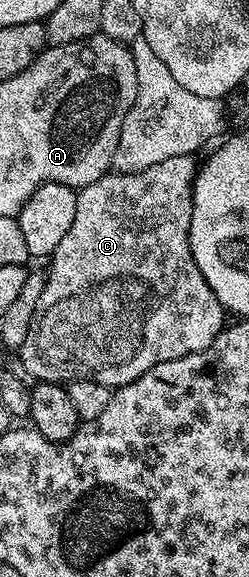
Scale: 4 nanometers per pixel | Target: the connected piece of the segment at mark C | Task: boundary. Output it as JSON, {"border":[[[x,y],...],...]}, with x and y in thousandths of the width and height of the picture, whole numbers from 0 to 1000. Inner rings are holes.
{"border":[[[731,269],[727,272],[679,272],[679,279],[647,279],[631,286],[598,286],[598,293],[578,296],[434,300],[410,303],[390,314],[373,314],[373,321],[313,326],[309,376],[293,376],[293,390],[277,390],[277,404],[261,404],[261,411],[245,411],[245,425],[229,425],[217,442],[201,444],[205,471],[185,471],[189,492],[141,537],[116,584],[100,584],[100,598],[84,598],[68,610],[68,620],[92,627],[96,640],[88,638],[88,641],[129,659],[253,667],[289,657],[353,657],[458,674],[534,662],[550,653],[566,653],[566,646],[614,640],[614,633],[631,633],[647,626],[723,622],[747,615],[819,608],[827,601],[855,598],[855,591],[880,582],[884,574],[900,572],[904,541],[888,522],[871,522],[855,501],[839,501],[767,437],[759,390],[775,376],[775,321],[787,295],[787,270]]]}

